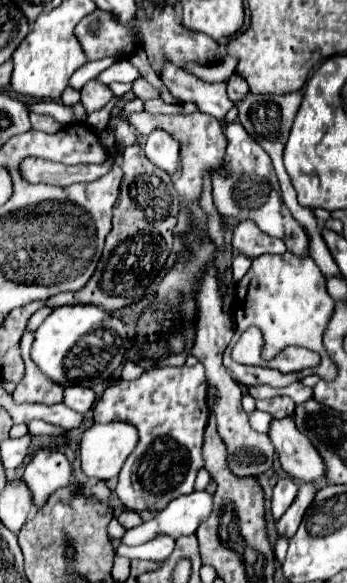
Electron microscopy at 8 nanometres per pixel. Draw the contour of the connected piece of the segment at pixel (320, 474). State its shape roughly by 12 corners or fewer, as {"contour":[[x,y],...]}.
{"contour":[[292,418],[268,432],[282,468],[296,480],[324,478],[320,452]]}

